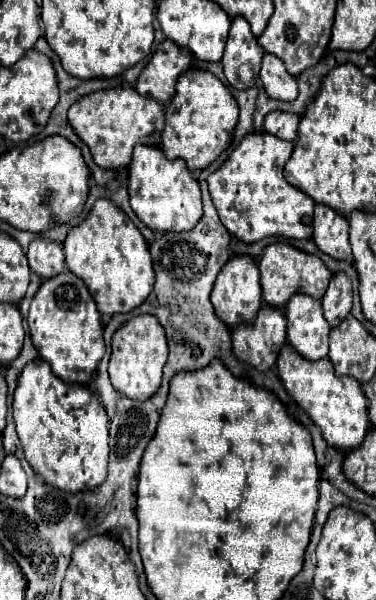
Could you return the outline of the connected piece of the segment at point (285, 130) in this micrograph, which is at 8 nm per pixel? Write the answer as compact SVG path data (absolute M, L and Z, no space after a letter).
M269 112L265 116L265 132L295 142L297 140L297 128L299 128L299 116L291 112Z

